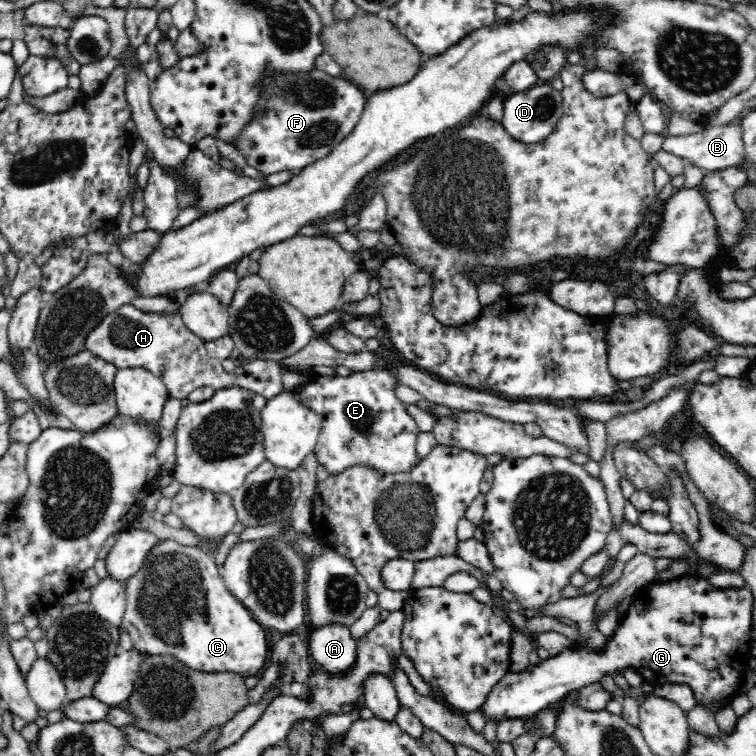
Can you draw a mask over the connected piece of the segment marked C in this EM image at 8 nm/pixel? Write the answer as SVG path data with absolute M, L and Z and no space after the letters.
M160 540L142 568L124 583L127 608L121 625L141 653L172 656L179 665L194 670L235 672L245 679L260 676L270 662L262 625L226 590L214 558L200 547Z

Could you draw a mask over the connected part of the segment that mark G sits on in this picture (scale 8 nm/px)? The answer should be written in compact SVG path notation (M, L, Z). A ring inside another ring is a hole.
M682 576L678 579L672 579L670 581L651 581L645 586L638 588L638 590L632 595L632 605L628 610L628 613L620 618L616 630L614 630L614 636L606 636L606 648L600 652L599 650L594 650L591 646L586 644L586 646L580 646L580 648L566 648L564 652L556 654L556 656L548 657L545 660L535 660L530 665L526 667L526 670L522 672L512 672L511 670L504 675L500 682L494 685L494 688L490 691L490 694L486 697L484 704L481 706L481 711L484 713L486 720L492 720L492 722L499 723L500 721L510 720L510 718L524 718L532 717L536 715L539 711L542 711L551 702L556 702L562 700L571 690L580 690L583 686L588 686L589 684L598 682L602 676L605 674L612 674L612 676L622 675L627 668L631 668L637 672L643 681L653 685L663 685L663 684L687 684L692 691L694 691L695 702L708 707L712 711L712 716L718 711L722 711L724 707L730 705L731 700L735 696L741 694L741 680L745 677L745 674L749 668L748 662L750 662L750 652L752 648L752 643L754 638L752 638L752 612L754 607L754 595L752 591L747 586L735 589L732 587L719 588L714 587L708 579L700 576Z

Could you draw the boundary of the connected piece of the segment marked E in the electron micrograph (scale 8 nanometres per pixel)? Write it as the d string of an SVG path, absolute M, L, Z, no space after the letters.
M372 368L366 372L352 372L349 376L313 375L304 386L292 392L304 407L319 416L321 431L314 448L318 463L324 465L329 475L338 476L354 466L366 466L379 470L381 474L406 474L420 464L416 455L416 437L420 429L407 412L407 405L396 396L400 379L393 370Z

